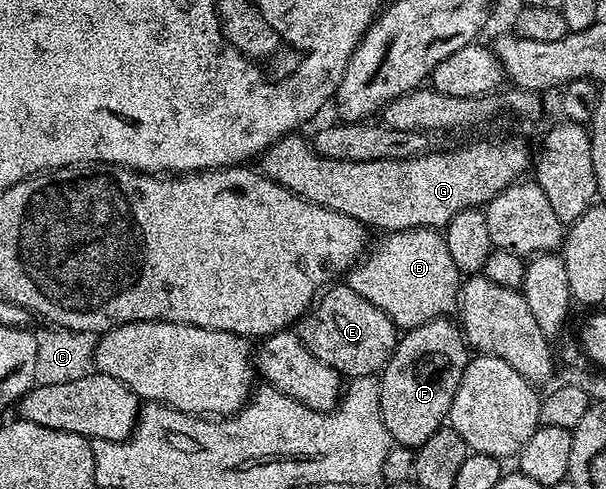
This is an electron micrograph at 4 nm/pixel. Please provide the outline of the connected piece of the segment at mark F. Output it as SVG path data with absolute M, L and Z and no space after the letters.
M449 318L429 320L421 327L408 329L399 339L392 354L382 369L378 384L380 386L380 413L387 426L390 439L396 444L415 450L448 419L451 402L462 380L463 370L469 361L469 348L464 333Z

